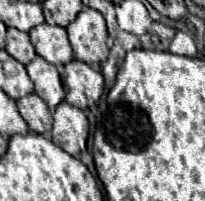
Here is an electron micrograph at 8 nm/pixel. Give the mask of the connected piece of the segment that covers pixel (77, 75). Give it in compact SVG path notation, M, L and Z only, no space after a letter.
M72 59L64 65L63 85L66 91L65 100L86 109L90 103L96 103L104 91L104 77L100 71L92 69L90 65Z

